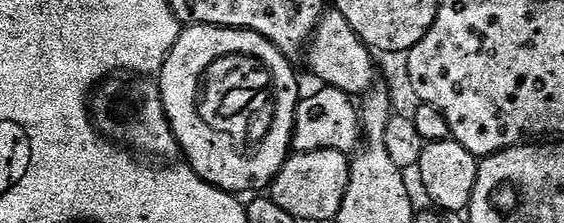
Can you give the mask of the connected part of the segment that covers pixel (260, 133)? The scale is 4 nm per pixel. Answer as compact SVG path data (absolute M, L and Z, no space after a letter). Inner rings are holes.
M191 24L180 33L177 44L169 52L157 75L157 81L163 107L173 128L173 136L179 141L182 157L187 157L184 158L186 165L191 167L194 174L201 176L201 180L236 196L242 195L242 190L266 191L274 182L293 150L291 133L295 131L295 109L301 97L299 82L291 66L294 66L292 59L285 57L268 38L252 30L229 30L225 26ZM225 54L229 54L229 68L235 68L235 72L229 70L223 74L245 74L235 78L231 76L227 84L245 86L245 92L249 92L249 104L223 106L227 110L219 112L219 116L227 116L227 124L221 128L221 168L211 168L201 164L215 164L215 158L211 156L215 156L215 146L219 144L219 124L215 124L213 118L207 122L197 120L193 106L195 90L191 90L189 78L195 78L203 70L203 56L209 56L213 64L213 58ZM267 140L275 142L265 146Z

